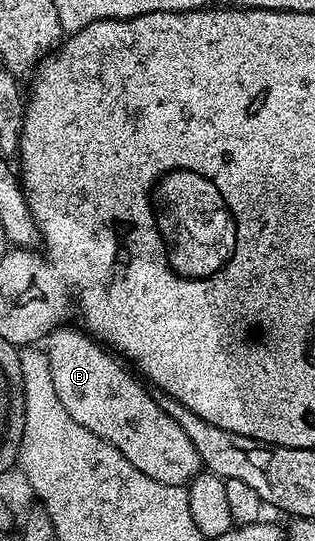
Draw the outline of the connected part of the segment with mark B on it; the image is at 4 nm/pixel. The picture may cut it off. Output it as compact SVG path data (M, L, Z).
M68 328L53 329L48 334L46 352L54 391L58 391L70 419L112 444L142 475L150 475L158 483L187 486L202 466L186 431L158 407L155 396L131 372L128 374L111 352L103 353L103 348L85 332Z

